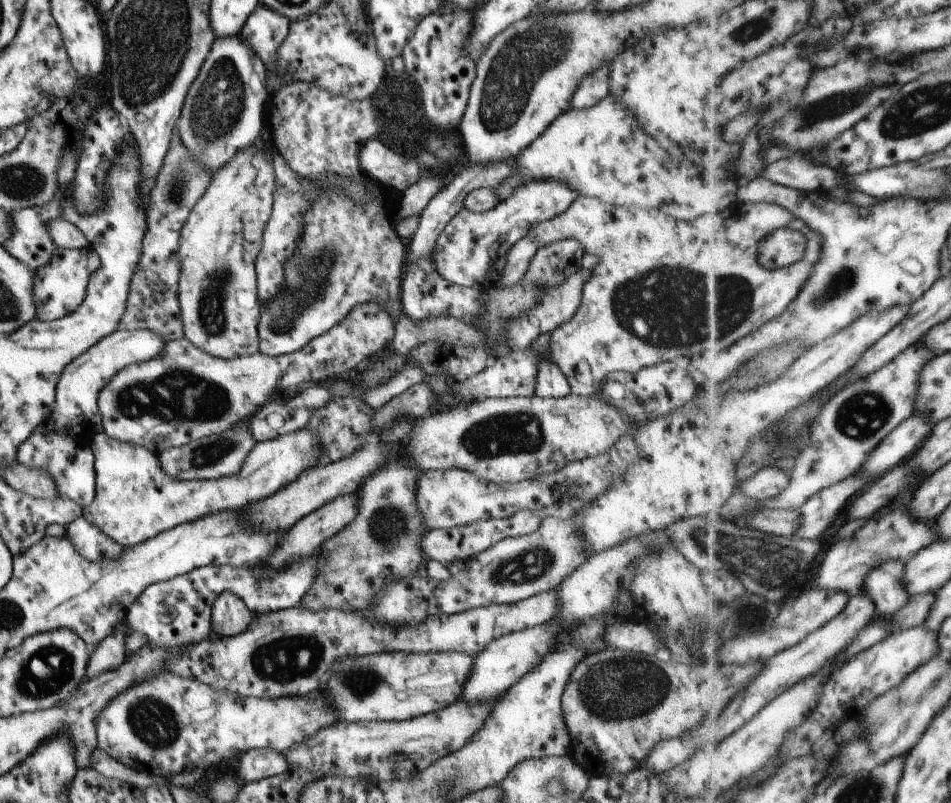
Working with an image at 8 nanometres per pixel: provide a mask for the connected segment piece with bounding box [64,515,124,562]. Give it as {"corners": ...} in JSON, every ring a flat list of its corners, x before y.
{"corners":[[83,515,72,520,64,529,75,550,89,562,116,559,124,551,124,547,105,536,96,526,91,526]]}

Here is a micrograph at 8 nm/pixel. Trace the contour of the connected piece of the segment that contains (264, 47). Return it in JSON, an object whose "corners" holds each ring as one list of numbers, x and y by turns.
{"corners":[[258,4,243,23,239,36,251,45,267,71,276,74,275,51,288,31,288,18]]}

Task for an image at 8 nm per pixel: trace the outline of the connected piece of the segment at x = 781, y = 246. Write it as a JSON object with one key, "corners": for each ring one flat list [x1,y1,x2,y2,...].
{"corners":[[783,227,769,233,759,243,758,261,770,271,790,267,806,255,806,234,791,227]]}

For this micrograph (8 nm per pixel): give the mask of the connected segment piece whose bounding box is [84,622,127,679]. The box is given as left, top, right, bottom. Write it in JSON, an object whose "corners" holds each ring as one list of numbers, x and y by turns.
{"corners":[[121,622,108,637,90,650,85,667,85,679,93,678,101,673,118,669,122,665,126,650,124,649,124,636,126,625]]}

